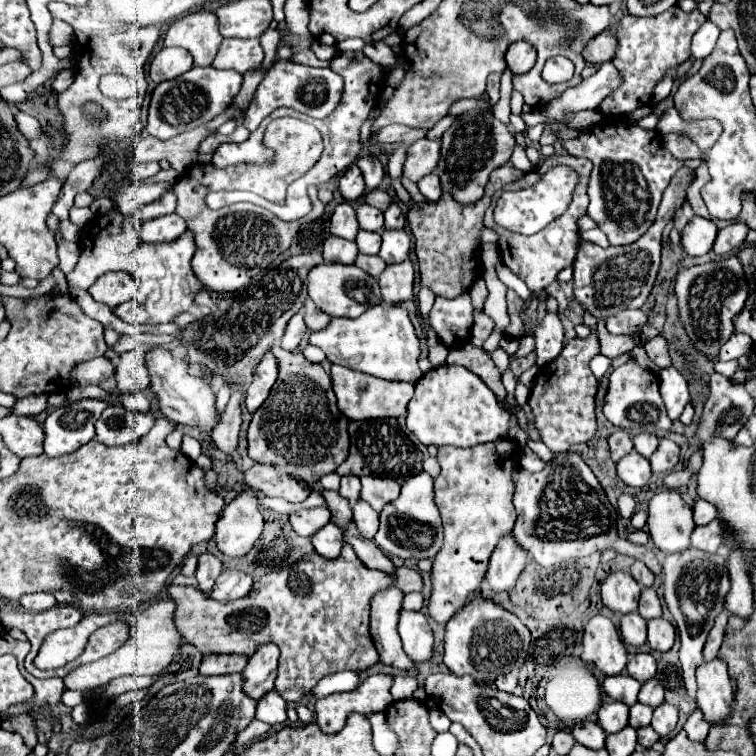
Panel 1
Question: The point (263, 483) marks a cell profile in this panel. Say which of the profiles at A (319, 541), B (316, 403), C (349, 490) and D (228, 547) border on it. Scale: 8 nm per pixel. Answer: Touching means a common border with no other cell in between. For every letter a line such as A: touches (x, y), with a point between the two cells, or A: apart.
A: apart
B: touches (276, 469)
C: apart
D: touches (252, 489)

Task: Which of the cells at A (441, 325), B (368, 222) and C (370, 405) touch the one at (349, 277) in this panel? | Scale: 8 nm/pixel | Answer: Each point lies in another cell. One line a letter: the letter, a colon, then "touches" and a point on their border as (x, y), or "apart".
A: apart
B: apart
C: apart

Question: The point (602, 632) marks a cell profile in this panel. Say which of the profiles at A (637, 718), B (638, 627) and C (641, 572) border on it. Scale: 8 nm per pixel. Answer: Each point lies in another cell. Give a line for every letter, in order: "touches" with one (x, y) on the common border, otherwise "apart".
A: apart
B: touches (621, 636)
C: apart

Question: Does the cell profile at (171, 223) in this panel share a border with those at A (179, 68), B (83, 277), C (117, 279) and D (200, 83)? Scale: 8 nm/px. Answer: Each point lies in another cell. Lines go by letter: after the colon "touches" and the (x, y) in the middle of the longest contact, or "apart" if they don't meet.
A: apart
B: touches (158, 243)
C: apart
D: apart

